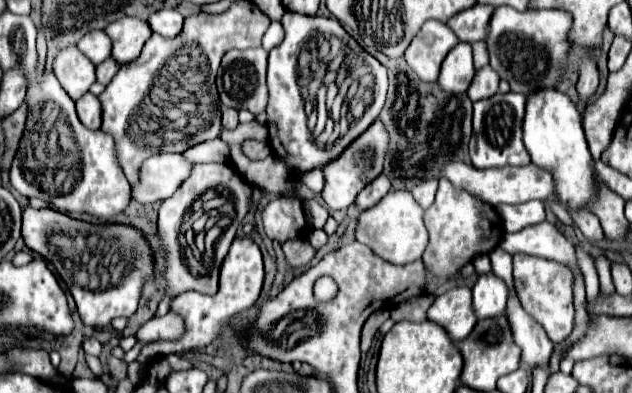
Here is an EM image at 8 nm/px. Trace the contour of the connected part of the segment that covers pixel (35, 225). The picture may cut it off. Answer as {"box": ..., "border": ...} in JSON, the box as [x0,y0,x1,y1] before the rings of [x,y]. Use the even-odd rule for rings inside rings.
{"box":[23,208,153,328],"border":[[[27,208],[23,212],[23,240],[55,266],[75,298],[83,324],[91,328],[108,327],[117,316],[136,312],[141,286],[153,274],[151,250],[141,232],[129,226],[93,226],[55,210]]]}

